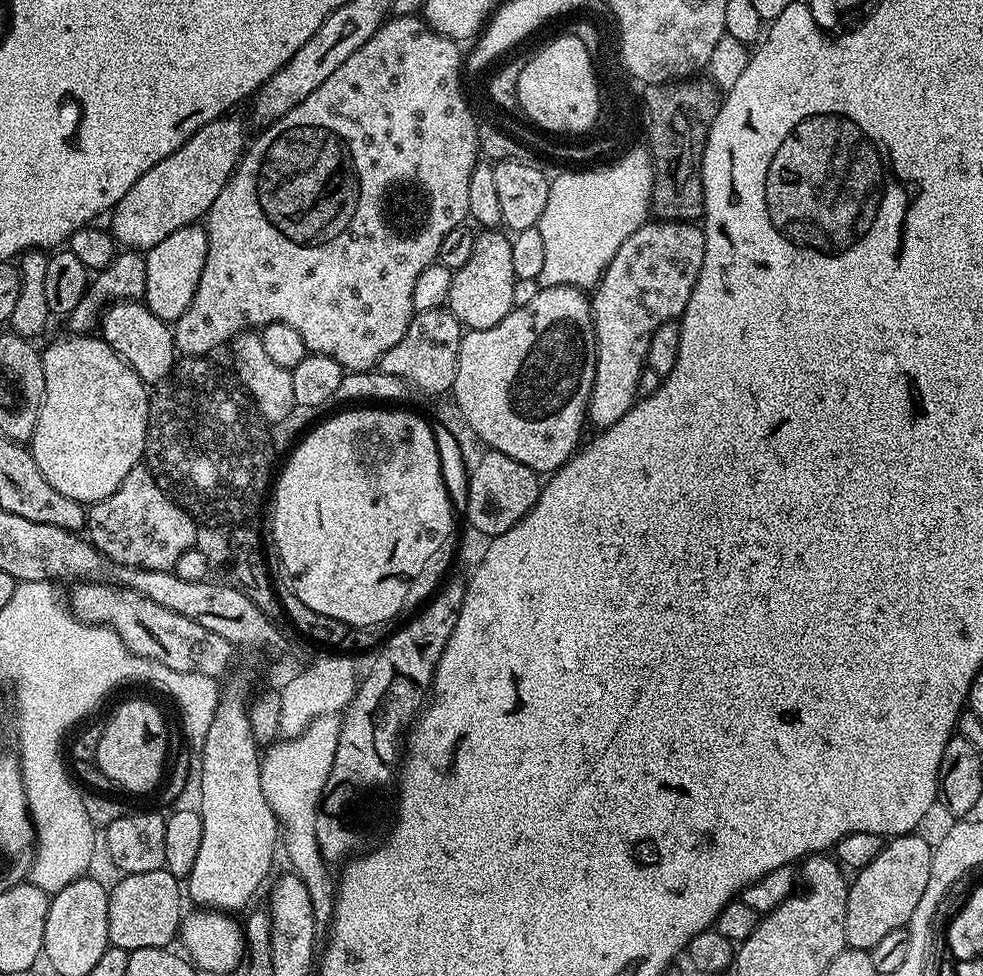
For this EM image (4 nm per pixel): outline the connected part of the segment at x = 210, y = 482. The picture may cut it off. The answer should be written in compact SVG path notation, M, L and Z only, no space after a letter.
M184 356L177 359L172 365L172 372L161 380L159 384L151 389L148 401L148 433L144 443L144 460L149 474L154 478L154 482L167 494L179 508L184 508L191 514L193 520L208 524L228 524L227 526L240 526L248 520L260 508L260 503L264 500L264 495L269 495L270 485L274 480L274 468L272 472L272 459L277 459L278 453L272 445L272 433L266 421L260 417L260 412L253 403L251 396L231 375L223 376L214 365L211 359L203 356Z

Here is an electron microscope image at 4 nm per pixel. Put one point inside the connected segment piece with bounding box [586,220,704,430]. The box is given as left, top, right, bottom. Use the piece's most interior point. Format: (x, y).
(649, 281)

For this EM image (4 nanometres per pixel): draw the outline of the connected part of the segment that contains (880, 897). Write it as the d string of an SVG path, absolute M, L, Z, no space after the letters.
M917 834L891 837L878 856L851 877L846 898L847 947L866 952L878 946L885 934L908 927L930 879L932 849Z

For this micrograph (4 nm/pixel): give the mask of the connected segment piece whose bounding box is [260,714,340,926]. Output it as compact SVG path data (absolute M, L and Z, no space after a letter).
M339 715L320 716L300 735L273 743L263 753L260 762L262 794L270 810L274 810L282 829L282 848L288 851L291 871L304 883L306 890L310 890L314 918L320 926L331 921L332 910L336 905L336 884L333 877L332 880L328 877L329 861L320 853L316 815L320 812L320 799L324 796L326 778L330 778L330 766L334 766L334 750L338 750L339 733Z

